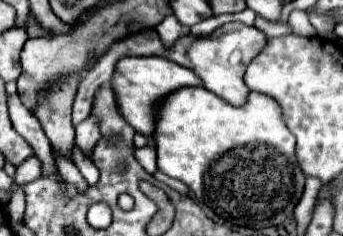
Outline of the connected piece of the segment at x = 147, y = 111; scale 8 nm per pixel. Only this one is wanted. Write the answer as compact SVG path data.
M125 57L117 63L111 85L115 89L125 121L137 133L143 133L145 137L151 139L155 131L155 123L157 123L157 111L163 99L181 87L199 87L201 81L191 69L181 67L165 57Z

